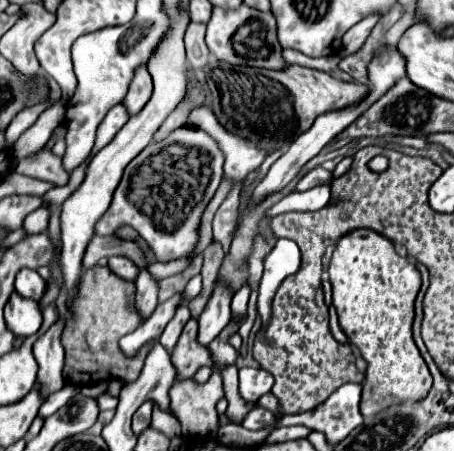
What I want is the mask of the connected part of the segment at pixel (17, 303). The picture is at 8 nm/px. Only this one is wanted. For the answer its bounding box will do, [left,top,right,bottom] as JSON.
[4,293,42,339]

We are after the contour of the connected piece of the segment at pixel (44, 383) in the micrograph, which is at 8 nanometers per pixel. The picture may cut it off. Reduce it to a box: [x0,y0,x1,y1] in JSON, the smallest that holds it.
[34,319,64,397]

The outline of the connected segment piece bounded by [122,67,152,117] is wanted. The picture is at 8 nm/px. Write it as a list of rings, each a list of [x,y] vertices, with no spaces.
[[[140,67],[132,79],[128,95],[122,101],[124,107],[128,109],[128,115],[134,117],[136,111],[144,109],[144,105],[148,103],[148,97],[152,97],[152,77],[144,67]]]

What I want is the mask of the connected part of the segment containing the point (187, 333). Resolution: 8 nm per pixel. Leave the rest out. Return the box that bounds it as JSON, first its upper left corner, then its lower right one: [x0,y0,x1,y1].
[172,317,216,379]

